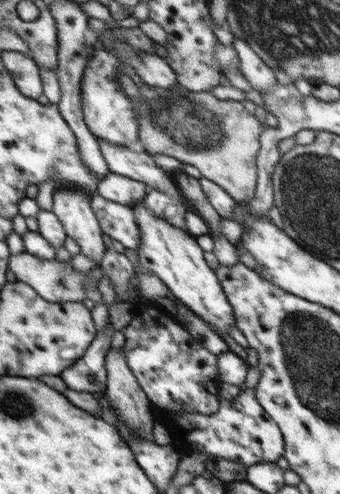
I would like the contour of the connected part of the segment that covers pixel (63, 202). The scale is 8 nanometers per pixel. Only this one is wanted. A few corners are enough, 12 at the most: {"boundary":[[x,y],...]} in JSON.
{"boundary":[[56,186],[52,212],[80,252],[106,255],[93,198]]}

